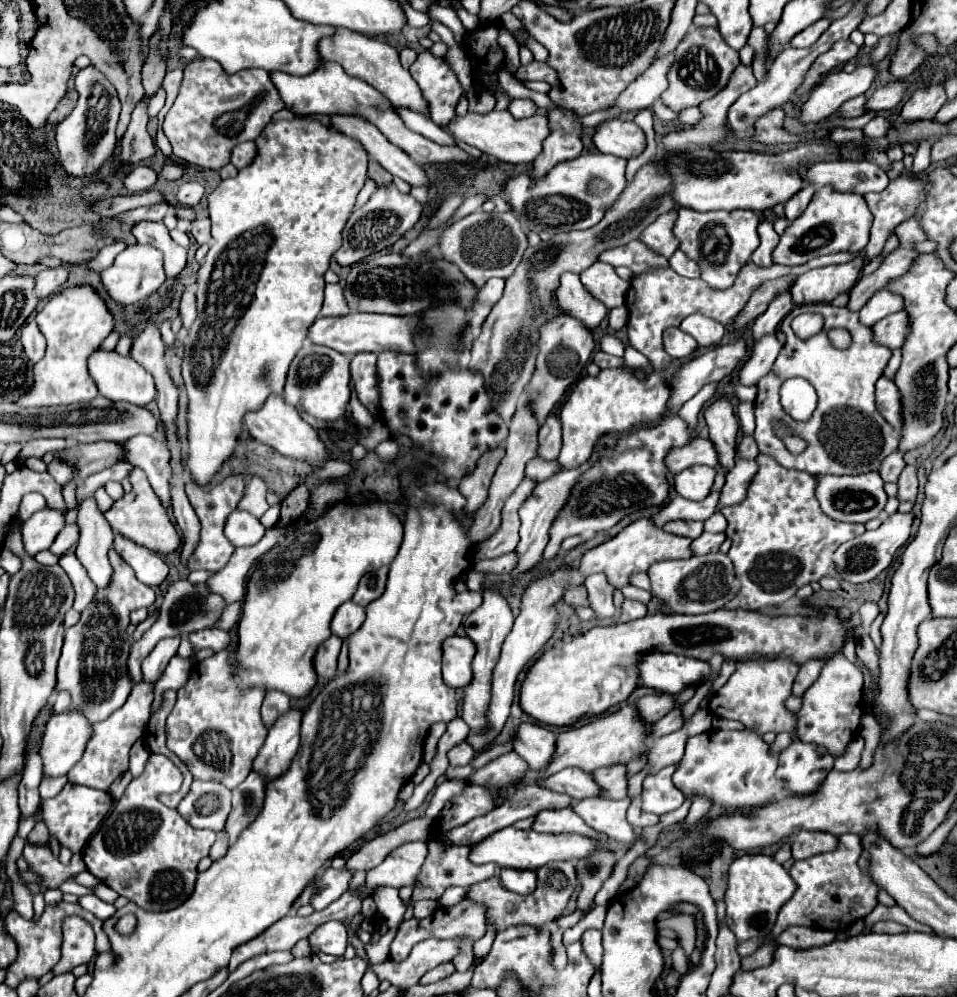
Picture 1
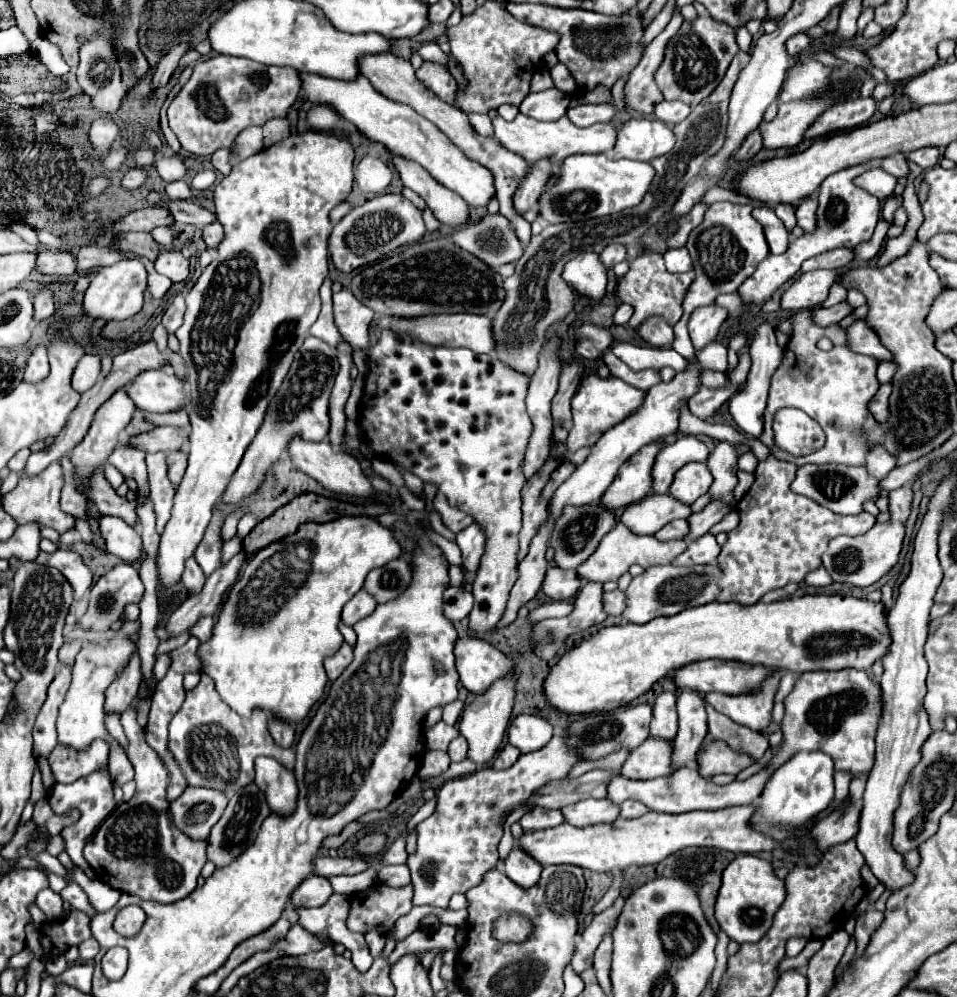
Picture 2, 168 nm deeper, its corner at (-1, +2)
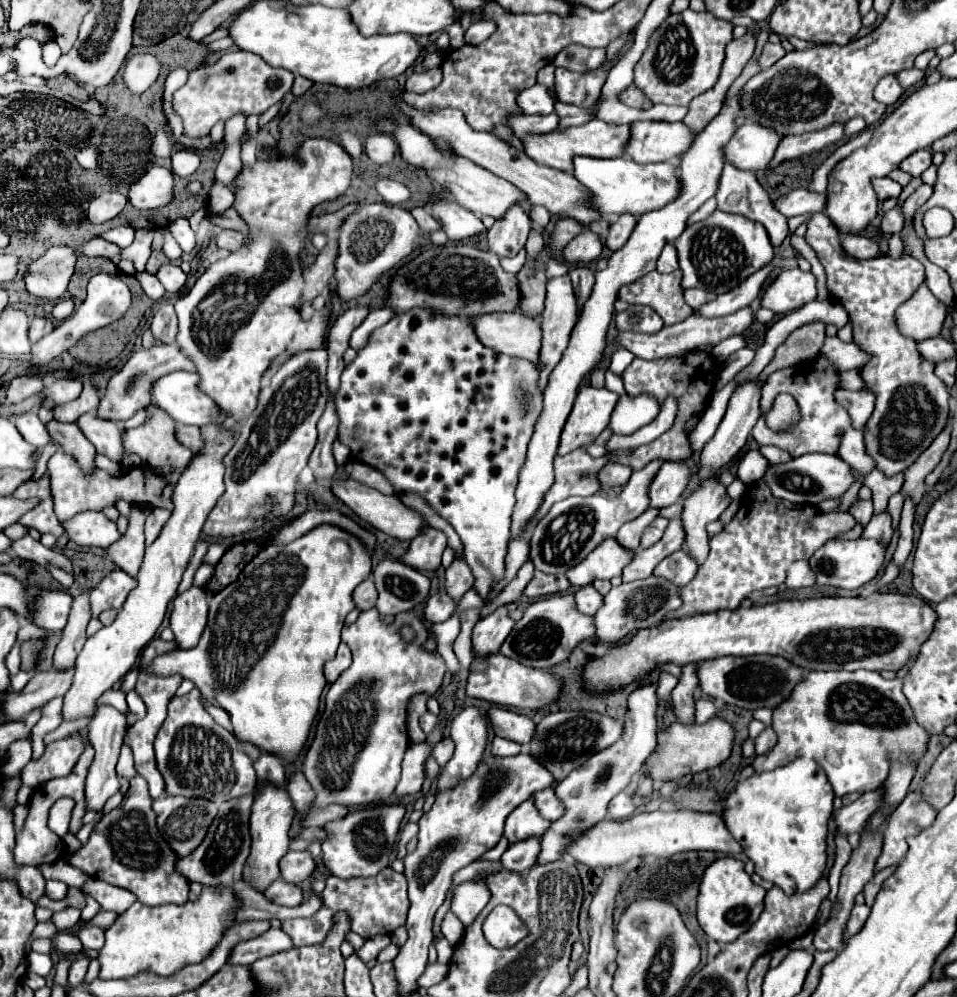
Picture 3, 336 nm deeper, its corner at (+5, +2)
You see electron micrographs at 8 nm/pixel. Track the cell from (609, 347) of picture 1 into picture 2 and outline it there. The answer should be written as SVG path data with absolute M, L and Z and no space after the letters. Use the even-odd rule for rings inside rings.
M615 342L611 352L625 362L631 370L661 370L663 366L673 368L675 372L685 368L685 358L681 358L675 350L657 350L657 348L641 348L629 342Z

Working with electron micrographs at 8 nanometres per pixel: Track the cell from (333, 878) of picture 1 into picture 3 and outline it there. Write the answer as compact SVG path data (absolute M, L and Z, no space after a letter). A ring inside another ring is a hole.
M281 878L277 882L273 882L263 894L265 894L265 898L269 898L269 902L277 902L281 906L299 906L301 904L301 888L295 884L287 884Z

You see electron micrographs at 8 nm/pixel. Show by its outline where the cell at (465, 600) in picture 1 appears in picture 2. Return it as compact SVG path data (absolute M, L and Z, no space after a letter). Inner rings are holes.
M447 588L445 594L443 594L443 612L449 620L457 622L457 620L463 620L465 616L469 616L473 608L473 594L467 592L465 588Z

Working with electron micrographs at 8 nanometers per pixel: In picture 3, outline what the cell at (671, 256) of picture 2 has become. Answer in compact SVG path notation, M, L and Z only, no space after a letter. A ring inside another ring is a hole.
M667 244L657 260L657 270L659 272L673 272L679 268L679 262L677 262L677 250L673 244Z

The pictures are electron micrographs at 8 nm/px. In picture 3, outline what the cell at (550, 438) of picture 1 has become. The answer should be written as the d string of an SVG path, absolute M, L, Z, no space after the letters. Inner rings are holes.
M573 266L569 272L575 292L579 296L579 308L583 308L583 302L589 298L593 282L595 282L595 270L591 266Z

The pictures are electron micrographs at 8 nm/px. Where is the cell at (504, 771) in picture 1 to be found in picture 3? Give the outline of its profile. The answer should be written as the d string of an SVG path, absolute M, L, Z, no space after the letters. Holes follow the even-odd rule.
M495 738L493 746L491 746L491 752L495 756L513 756L513 754L517 754L521 750L523 750L523 746L519 746L513 740L505 740L505 738Z

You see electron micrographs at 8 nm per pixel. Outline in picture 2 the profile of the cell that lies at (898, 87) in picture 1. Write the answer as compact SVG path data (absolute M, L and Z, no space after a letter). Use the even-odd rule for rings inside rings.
M855 98L841 102L837 106L831 106L825 110L805 132L805 138L825 136L827 132L835 130L851 130L861 124L867 124L875 114L875 100L873 98Z

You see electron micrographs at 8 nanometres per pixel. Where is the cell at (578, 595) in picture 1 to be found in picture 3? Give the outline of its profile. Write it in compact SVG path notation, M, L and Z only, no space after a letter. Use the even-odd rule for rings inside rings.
M537 572L533 574L531 582L527 584L525 588L525 596L527 598L541 598L541 596L549 596L549 594L557 594L557 592L565 592L569 590L569 580L559 574L559 576L553 576L553 574L543 574L543 572Z

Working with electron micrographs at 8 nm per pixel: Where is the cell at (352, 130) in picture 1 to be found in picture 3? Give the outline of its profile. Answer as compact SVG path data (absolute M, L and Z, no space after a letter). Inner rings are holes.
M435 202L433 206L429 206L429 210L433 212L433 218L441 222L445 234L453 242L465 242L473 236L487 232L483 222L473 212L457 206L457 202Z

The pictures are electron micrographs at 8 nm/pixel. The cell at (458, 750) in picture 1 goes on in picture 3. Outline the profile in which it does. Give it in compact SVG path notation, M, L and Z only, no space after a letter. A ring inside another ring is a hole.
M447 736L447 738L443 738L435 748L433 748L433 758L437 760L437 764L443 768L447 762L449 762L449 758L453 756L453 748L455 748L455 744L453 744L453 740Z

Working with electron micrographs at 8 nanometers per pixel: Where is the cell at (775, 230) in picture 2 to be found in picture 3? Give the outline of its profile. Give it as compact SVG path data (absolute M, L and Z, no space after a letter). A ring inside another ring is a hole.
M727 164L727 166L723 168L721 178L719 178L719 188L717 188L715 198L717 198L717 208L719 208L719 210L731 212L731 214L741 214L741 216L745 216L745 218L749 218L749 220L761 222L761 224L767 228L769 238L771 238L771 244L773 244L775 248L779 248L781 242L785 240L785 236L789 234L787 216L783 216L783 214L775 208L773 200L769 198L769 194L767 194L767 192L763 190L763 186L759 184L755 172L739 170L739 168Z

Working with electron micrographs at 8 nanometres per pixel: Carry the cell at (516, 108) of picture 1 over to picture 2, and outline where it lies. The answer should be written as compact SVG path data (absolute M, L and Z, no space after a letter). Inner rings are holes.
M551 88L551 90L537 92L537 94L531 92L521 102L519 110L521 110L521 114L525 114L529 118L543 120L543 122L553 122L553 120L559 120L563 114L567 114L569 104L571 104L569 94L563 94L561 90Z

